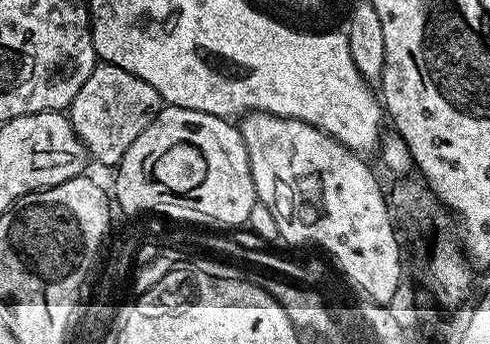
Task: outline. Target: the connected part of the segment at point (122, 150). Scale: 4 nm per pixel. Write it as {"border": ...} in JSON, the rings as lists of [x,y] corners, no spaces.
{"border":[[[98,63],[94,71],[90,71],[90,79],[86,79],[78,95],[74,95],[66,116],[88,150],[89,158],[98,164],[115,167],[126,155],[130,143],[150,127],[161,108],[158,91],[154,91],[146,79],[138,79],[138,75],[130,75],[130,71],[122,71],[122,67]]]}

